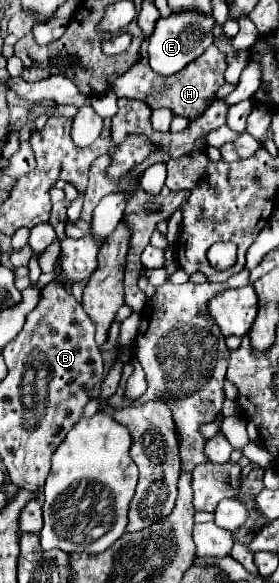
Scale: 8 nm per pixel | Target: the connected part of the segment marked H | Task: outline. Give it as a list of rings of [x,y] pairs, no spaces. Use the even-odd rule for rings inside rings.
[[[215,45],[209,47],[205,55],[201,55],[201,59],[195,59],[193,63],[189,63],[185,71],[179,71],[177,75],[171,75],[171,77],[161,77],[153,73],[147,59],[139,59],[125,75],[121,75],[121,79],[117,79],[117,83],[113,83],[113,93],[125,99],[141,99],[151,109],[167,107],[173,111],[173,115],[181,115],[181,117],[187,117],[189,121],[195,121],[213,103],[217,89],[225,83],[223,79],[225,69],[227,69],[225,57],[217,51]]]

